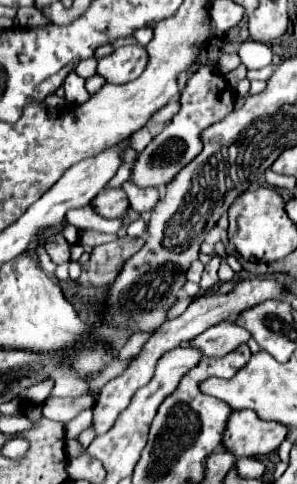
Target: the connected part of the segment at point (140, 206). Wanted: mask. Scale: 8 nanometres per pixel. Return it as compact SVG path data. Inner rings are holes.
M131 181L123 183L123 191L129 197L131 209L137 211L139 215L151 213L155 203L159 201L159 189L135 189L135 185L131 185Z

